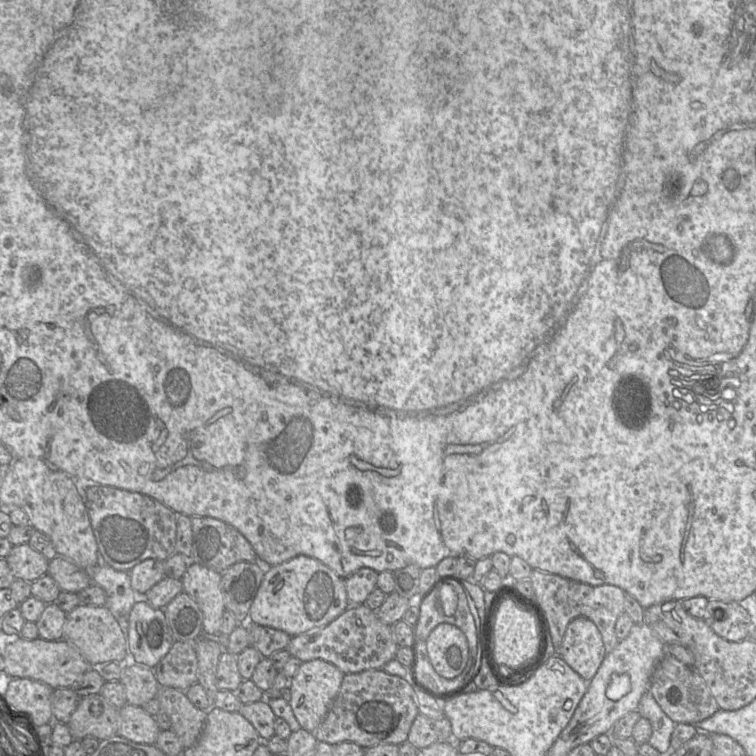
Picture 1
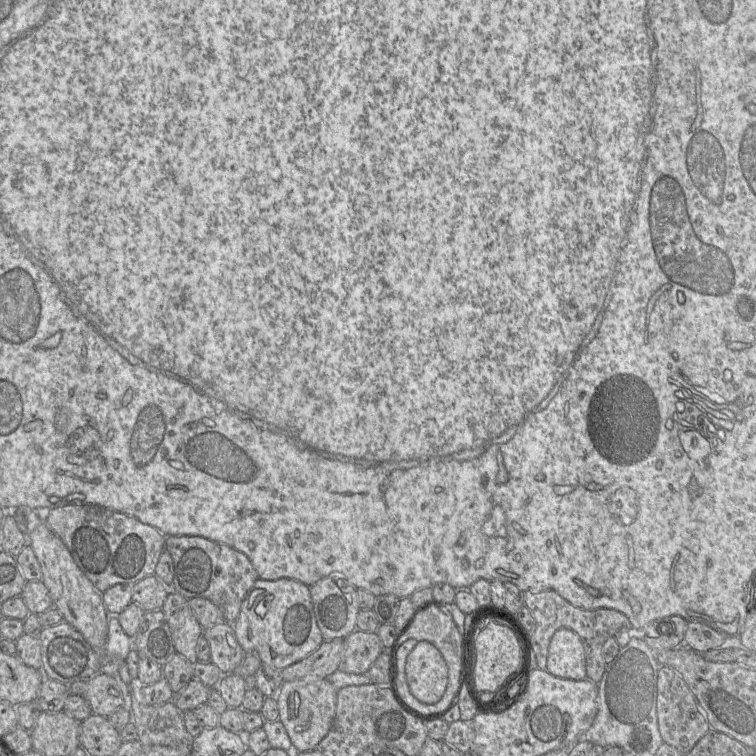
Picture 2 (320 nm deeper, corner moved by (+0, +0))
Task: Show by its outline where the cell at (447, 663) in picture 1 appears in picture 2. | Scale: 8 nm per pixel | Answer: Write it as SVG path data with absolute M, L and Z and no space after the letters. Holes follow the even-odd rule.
M418 641L406 659L406 679L411 694L424 704L435 704L444 695L448 666L441 652L428 641Z

